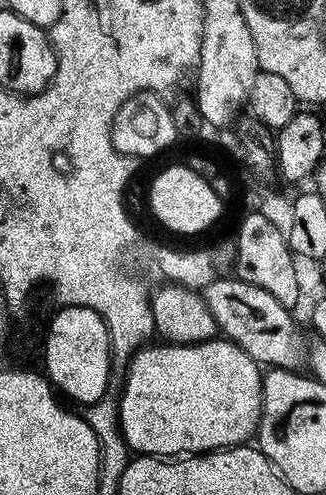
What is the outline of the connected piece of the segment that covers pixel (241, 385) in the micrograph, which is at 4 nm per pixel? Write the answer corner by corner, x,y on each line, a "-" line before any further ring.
225,338
203,344
167,344
162,348
143,346
130,358
120,384
119,426
129,451
144,456
178,458
183,454
205,454
223,448
236,448
258,430
262,413
262,377
259,364
244,350

